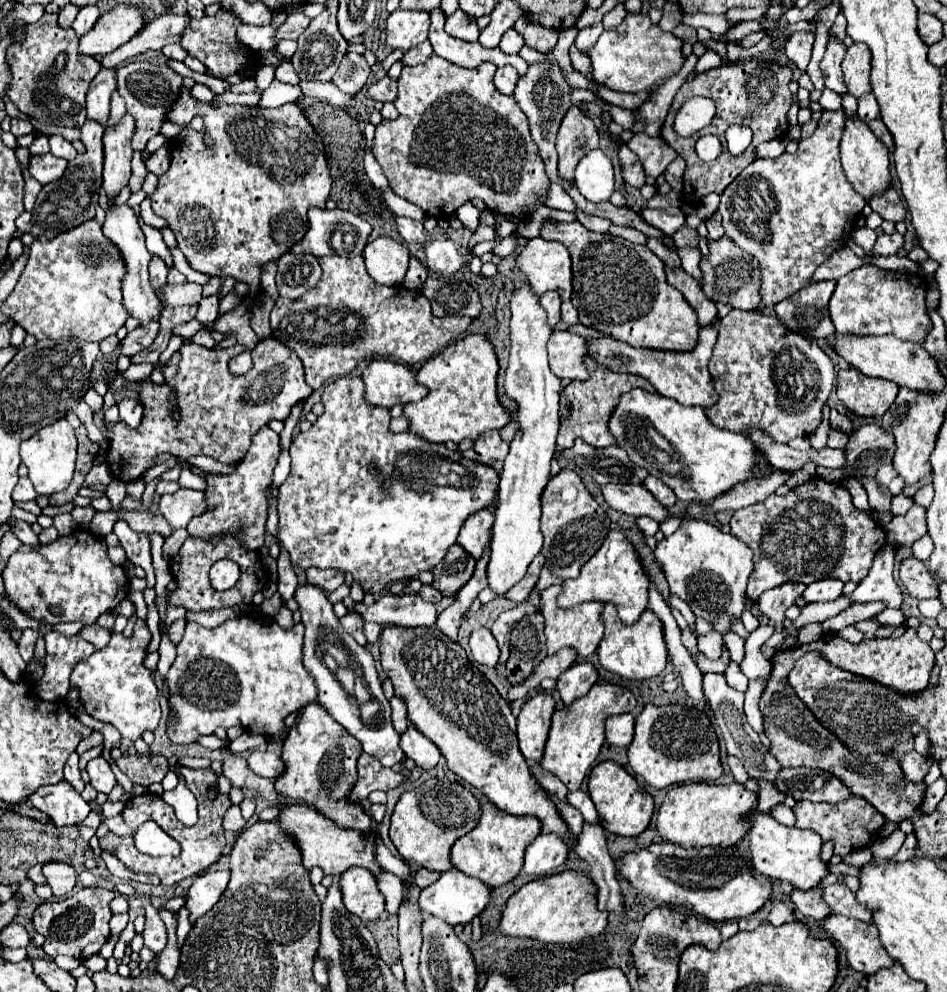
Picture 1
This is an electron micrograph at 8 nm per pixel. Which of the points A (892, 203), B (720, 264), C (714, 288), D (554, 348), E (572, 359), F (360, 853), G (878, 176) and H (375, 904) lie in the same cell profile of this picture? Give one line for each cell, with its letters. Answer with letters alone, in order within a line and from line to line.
A
B C
D E
F
G
H

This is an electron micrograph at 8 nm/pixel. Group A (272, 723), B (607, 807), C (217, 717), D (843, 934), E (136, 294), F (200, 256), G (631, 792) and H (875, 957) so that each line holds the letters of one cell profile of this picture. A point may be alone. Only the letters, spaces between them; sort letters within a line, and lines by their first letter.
A C
B G
D H
E
F

